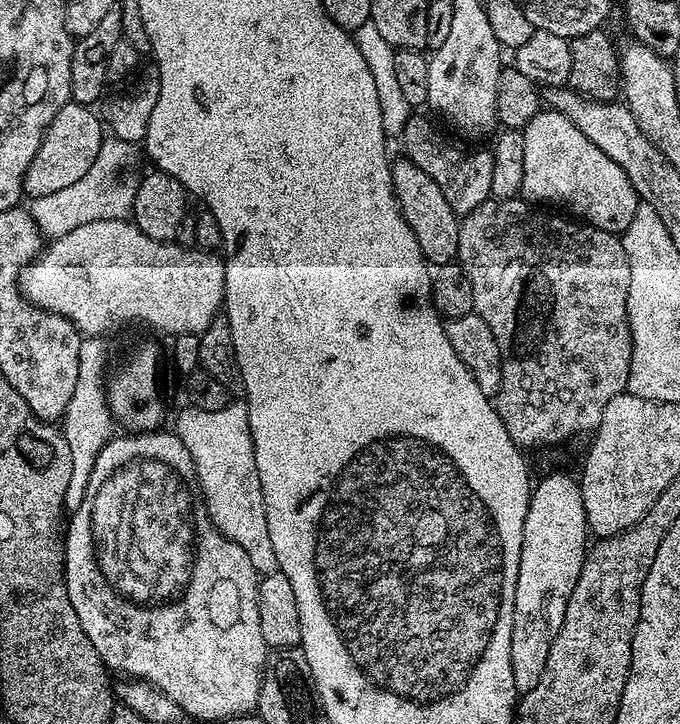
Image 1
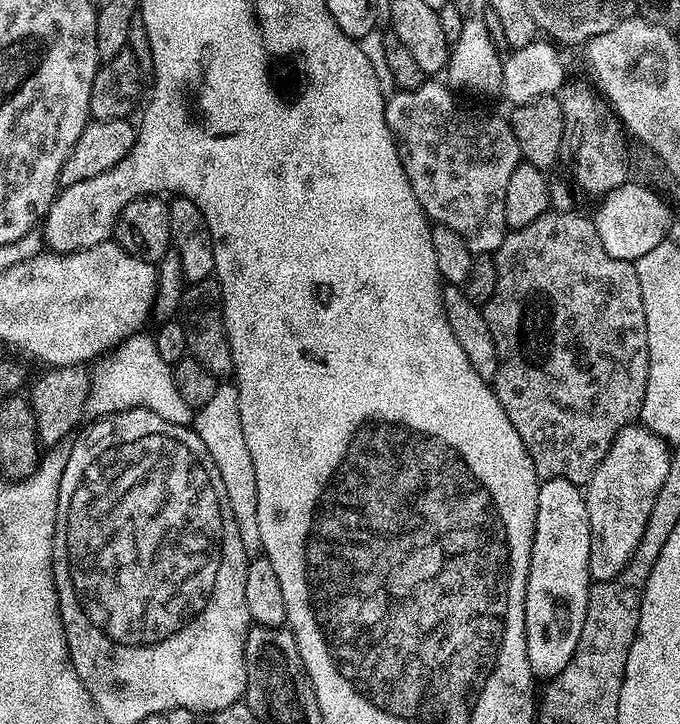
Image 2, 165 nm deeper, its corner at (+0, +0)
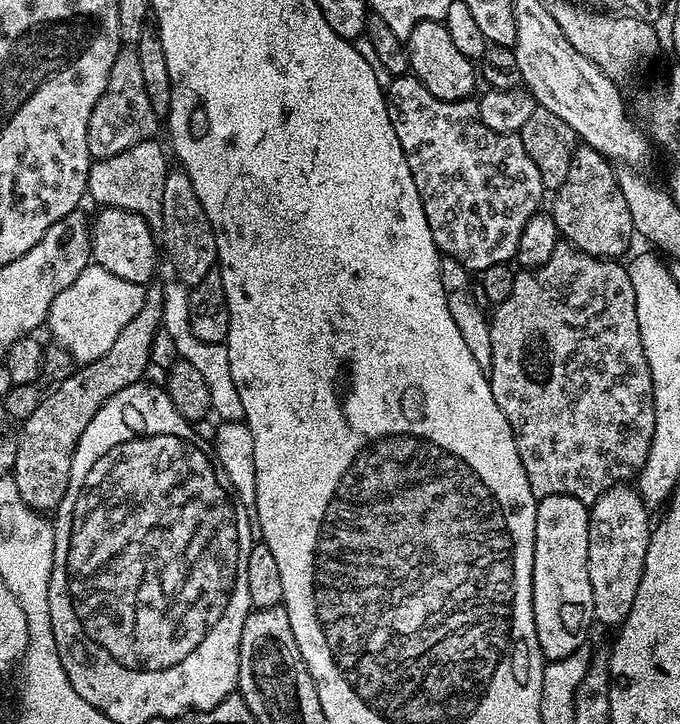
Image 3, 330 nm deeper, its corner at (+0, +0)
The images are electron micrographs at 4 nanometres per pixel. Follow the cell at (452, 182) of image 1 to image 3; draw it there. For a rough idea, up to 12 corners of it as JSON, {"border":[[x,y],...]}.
{"border":[[393,76],[390,122],[436,247],[515,257],[542,174],[475,99]]}

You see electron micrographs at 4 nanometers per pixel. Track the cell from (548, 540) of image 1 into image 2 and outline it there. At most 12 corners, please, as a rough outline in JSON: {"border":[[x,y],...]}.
{"border":[[581,485],[538,490],[526,582],[537,681],[574,658],[590,591]]}

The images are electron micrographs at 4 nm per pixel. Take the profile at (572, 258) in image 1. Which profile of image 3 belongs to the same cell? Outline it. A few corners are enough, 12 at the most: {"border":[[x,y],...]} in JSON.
{"border":[[557,246],[491,313],[537,498],[635,481],[654,386],[623,263]]}

